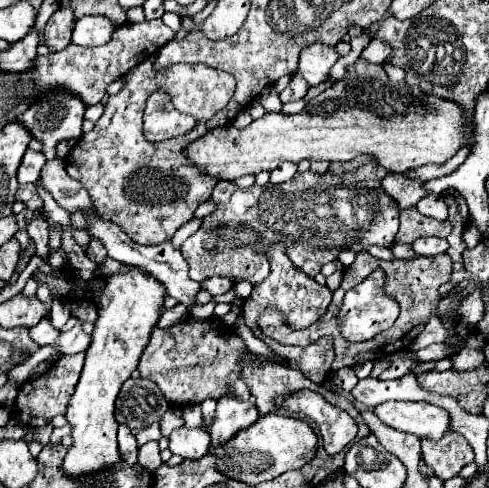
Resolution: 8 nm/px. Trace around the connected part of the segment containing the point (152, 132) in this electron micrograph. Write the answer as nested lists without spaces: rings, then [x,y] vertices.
[[[152,112],[146,118],[150,118],[150,120],[146,120],[146,134],[148,134],[148,140],[152,140],[152,142],[168,140],[168,138],[186,134],[196,126],[196,120],[188,114],[158,114],[158,112]]]

